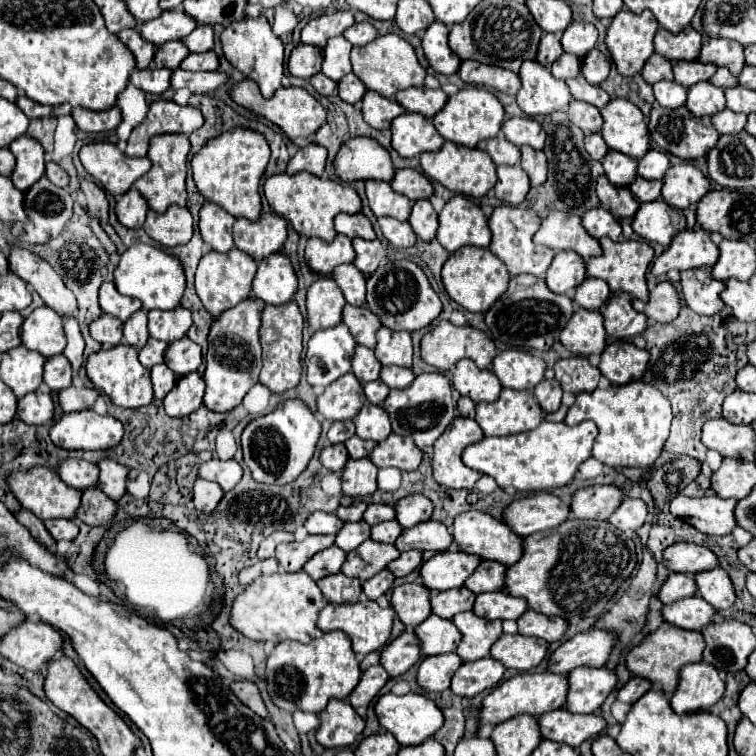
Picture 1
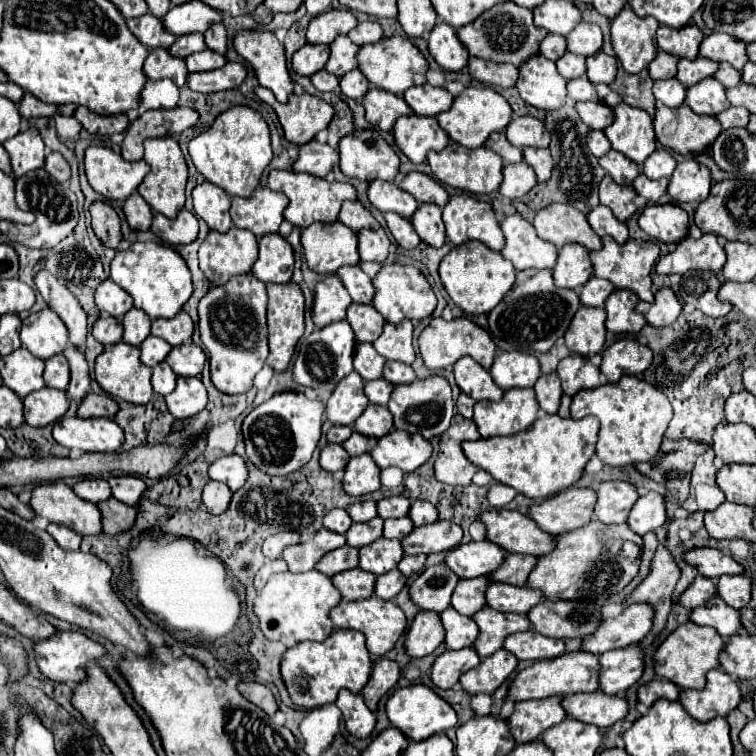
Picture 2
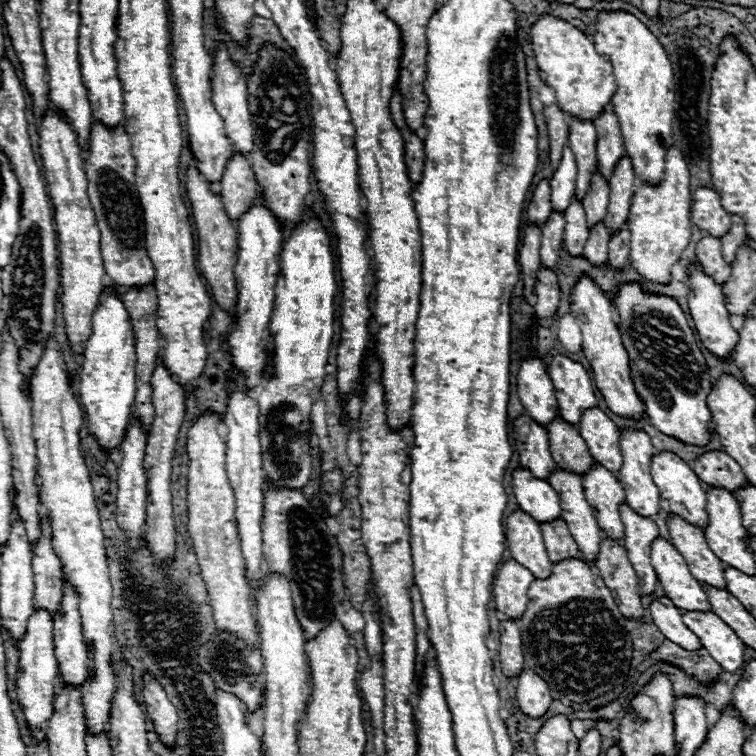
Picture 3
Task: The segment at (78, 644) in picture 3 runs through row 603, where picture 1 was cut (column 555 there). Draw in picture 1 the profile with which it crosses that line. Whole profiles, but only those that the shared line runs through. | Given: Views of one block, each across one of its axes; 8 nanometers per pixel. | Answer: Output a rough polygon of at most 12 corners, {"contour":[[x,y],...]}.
{"contour":[[562,54],[552,66],[552,76],[568,80],[580,74],[582,60]]}

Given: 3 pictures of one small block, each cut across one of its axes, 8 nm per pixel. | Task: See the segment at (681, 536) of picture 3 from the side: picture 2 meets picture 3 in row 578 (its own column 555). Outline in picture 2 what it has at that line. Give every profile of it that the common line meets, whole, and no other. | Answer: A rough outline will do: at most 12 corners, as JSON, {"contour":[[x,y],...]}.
{"contour":[[558,696],[514,706],[508,728],[518,746],[564,718]]}

